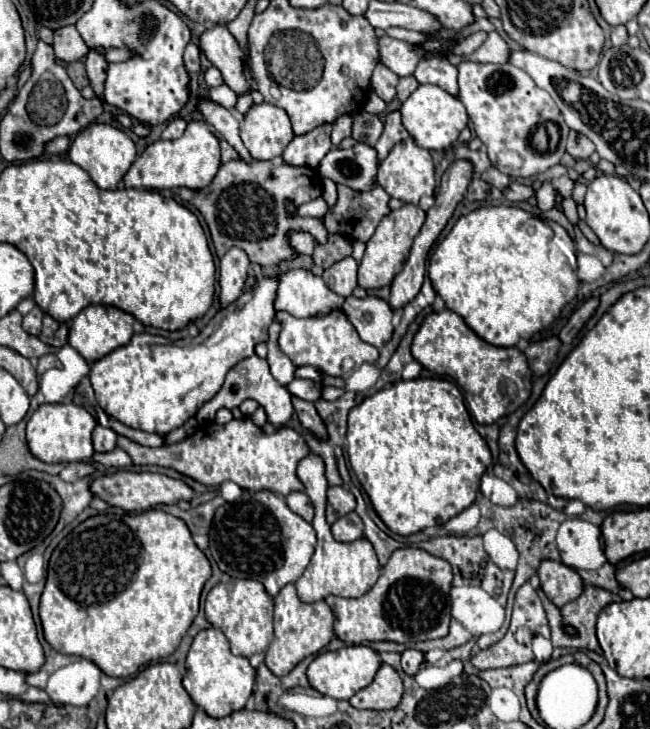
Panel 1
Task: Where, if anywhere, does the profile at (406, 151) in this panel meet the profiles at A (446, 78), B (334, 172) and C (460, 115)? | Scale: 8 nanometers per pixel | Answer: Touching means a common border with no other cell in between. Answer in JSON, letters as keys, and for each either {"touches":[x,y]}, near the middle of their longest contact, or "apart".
{"A":"apart","B":{"touches":[377,173]},"C":{"touches":[418,144]}}

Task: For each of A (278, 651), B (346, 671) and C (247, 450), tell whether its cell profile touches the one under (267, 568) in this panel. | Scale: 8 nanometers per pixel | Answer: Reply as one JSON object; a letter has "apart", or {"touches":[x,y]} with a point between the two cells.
{"A":{"touches":[283,587]},"B":"apart","C":{"touches":[265,489]}}

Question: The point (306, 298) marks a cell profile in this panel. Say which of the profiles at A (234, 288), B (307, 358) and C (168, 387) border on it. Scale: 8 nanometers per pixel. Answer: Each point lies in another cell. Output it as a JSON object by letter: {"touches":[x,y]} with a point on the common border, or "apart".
{"A":"apart","B":{"touches":[306,317]},"C":{"touches":[276,292]}}

